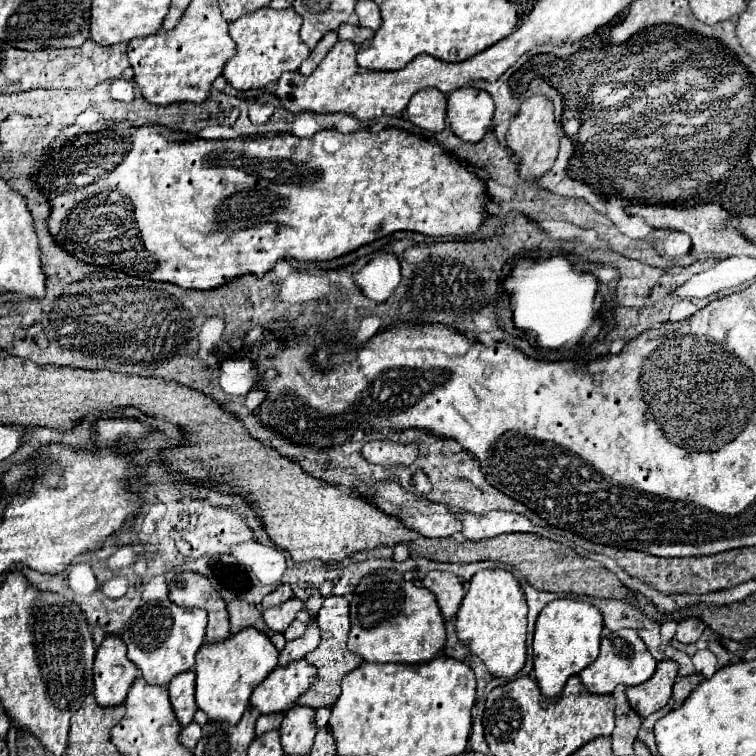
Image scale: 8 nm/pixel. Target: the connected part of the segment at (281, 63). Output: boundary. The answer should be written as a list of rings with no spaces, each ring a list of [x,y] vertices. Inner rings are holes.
[[[260,8],[256,12],[250,12],[238,20],[234,20],[230,24],[230,38],[236,42],[238,50],[236,54],[226,62],[224,66],[224,78],[228,80],[228,84],[232,84],[238,90],[250,90],[250,88],[264,88],[270,82],[276,82],[284,72],[292,72],[298,70],[300,64],[308,58],[310,50],[308,46],[300,40],[300,30],[302,26],[302,16],[296,14],[292,8],[286,10],[274,10],[274,8]]]

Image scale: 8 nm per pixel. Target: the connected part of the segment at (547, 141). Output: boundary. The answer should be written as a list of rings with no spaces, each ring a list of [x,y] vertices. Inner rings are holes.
[[[532,96],[522,102],[518,114],[512,118],[506,132],[506,146],[518,158],[520,174],[524,178],[540,178],[548,172],[558,156],[558,126],[554,118],[554,104],[548,96]]]

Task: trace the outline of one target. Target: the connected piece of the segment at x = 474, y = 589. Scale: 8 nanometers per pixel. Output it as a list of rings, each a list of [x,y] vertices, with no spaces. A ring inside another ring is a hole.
[[[480,570],[466,586],[466,596],[456,614],[456,636],[486,664],[492,676],[512,678],[526,660],[526,612],[524,592],[510,572]]]

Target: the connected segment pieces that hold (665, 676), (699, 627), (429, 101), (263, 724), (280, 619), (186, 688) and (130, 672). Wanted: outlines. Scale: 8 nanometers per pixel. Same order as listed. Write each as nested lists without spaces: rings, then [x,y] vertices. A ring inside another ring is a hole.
[[[666,660],[664,664],[658,664],[654,676],[650,680],[646,680],[644,684],[636,686],[636,688],[626,688],[626,698],[632,706],[632,710],[646,718],[652,712],[664,708],[672,696],[672,686],[676,680],[678,668],[676,662]]]
[[[694,618],[682,620],[682,622],[678,624],[676,640],[682,642],[682,644],[692,644],[692,642],[696,642],[696,640],[702,636],[704,628],[706,628],[706,626],[704,626],[700,620],[694,620]]]
[[[436,88],[420,90],[408,102],[406,116],[412,124],[438,132],[446,126],[446,96]]]
[[[262,714],[256,720],[256,736],[266,734],[270,730],[278,730],[282,724],[282,718],[284,718],[284,714]]]
[[[290,598],[290,600],[286,600],[286,602],[280,604],[280,606],[274,606],[274,608],[264,610],[262,616],[264,616],[266,626],[268,626],[272,632],[280,632],[280,634],[282,634],[282,632],[294,622],[296,614],[298,614],[302,608],[304,608],[302,600]]]
[[[182,672],[172,678],[168,684],[170,692],[170,704],[174,708],[174,714],[180,722],[180,726],[188,726],[194,718],[196,712],[196,702],[194,702],[194,672]]]
[[[108,636],[94,660],[94,696],[100,706],[118,706],[126,700],[128,690],[138,678],[138,668],[126,658],[120,638]]]

